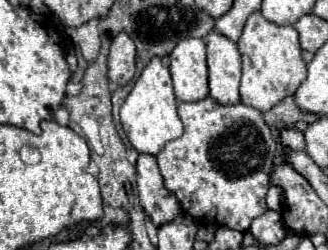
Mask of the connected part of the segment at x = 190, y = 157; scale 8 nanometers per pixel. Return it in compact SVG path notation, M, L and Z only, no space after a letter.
M211 98L181 102L177 112L185 132L157 156L165 188L179 200L183 212L195 220L245 232L253 218L269 210L265 194L279 152L263 114L245 104L219 106Z

